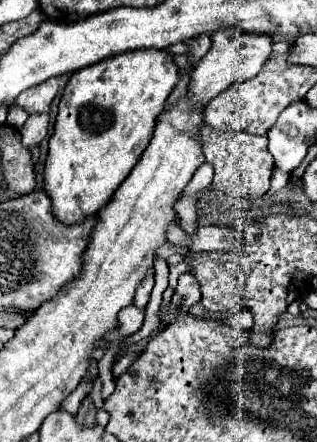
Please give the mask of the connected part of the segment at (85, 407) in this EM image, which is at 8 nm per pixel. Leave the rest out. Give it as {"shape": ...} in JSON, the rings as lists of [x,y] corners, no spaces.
{"shape":[[[86,396],[78,408],[78,414],[76,414],[78,422],[84,424],[84,426],[94,426],[96,422],[96,408],[94,408],[94,402],[90,396]]]}

